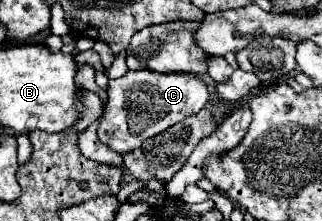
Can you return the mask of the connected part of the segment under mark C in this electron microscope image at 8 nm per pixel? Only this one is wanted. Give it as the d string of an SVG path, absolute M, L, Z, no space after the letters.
M150 69L128 71L120 79L110 79L106 87L108 99L104 107L104 117L98 125L98 139L112 151L124 155L142 141L166 131L168 127L180 123L182 119L198 113L206 107L210 95L204 79L192 73L156 73Z

